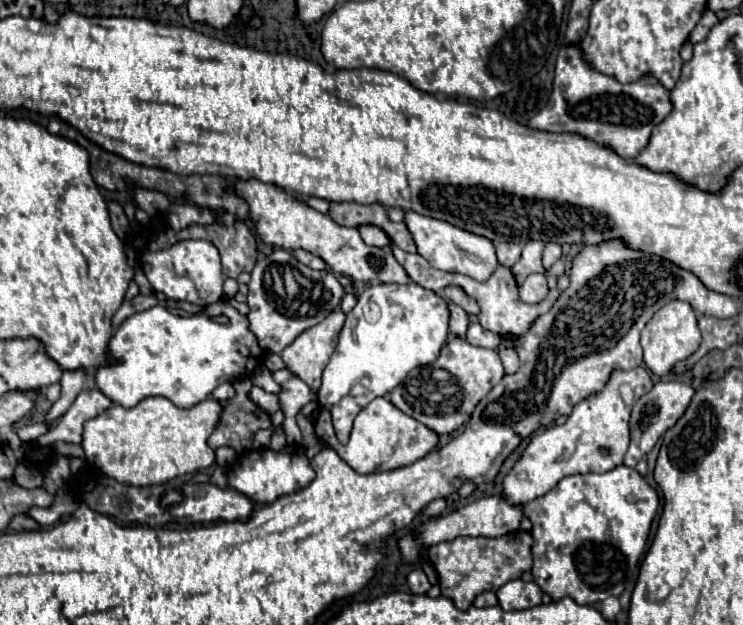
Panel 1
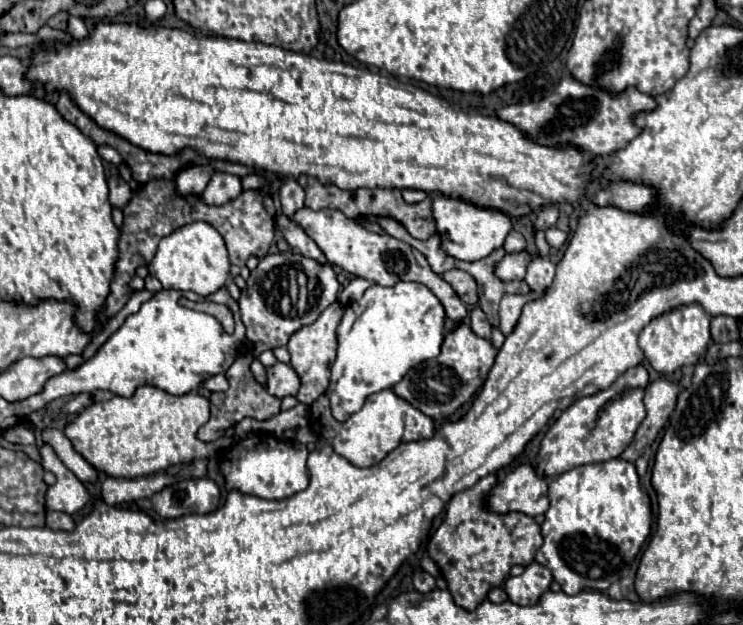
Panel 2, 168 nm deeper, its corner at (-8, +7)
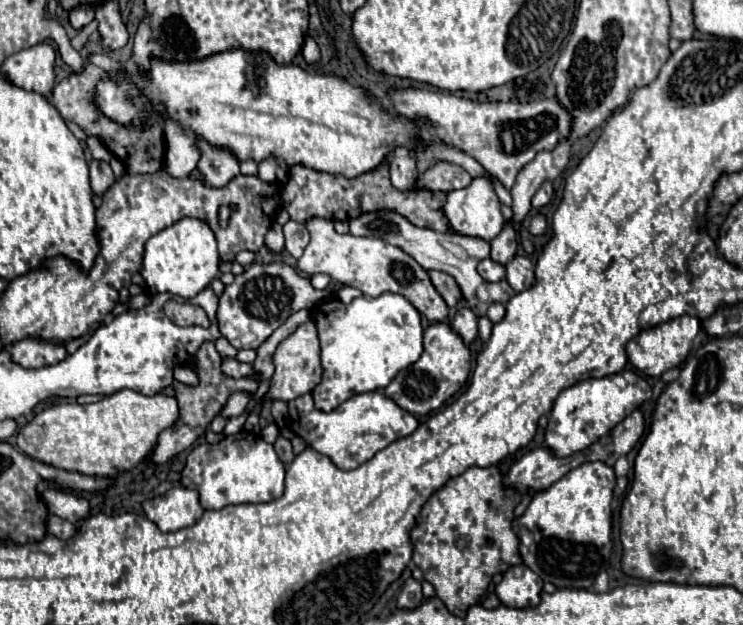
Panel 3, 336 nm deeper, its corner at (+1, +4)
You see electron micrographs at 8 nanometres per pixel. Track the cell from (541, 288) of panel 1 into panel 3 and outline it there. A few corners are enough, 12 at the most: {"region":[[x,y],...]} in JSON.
{"region":[[516,256],[506,264],[506,280],[516,290],[534,286],[534,262]]}

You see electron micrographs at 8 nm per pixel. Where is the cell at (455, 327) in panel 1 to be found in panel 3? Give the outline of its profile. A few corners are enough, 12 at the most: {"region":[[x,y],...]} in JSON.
{"region":[[310,218],[296,268],[364,296],[396,292],[430,322],[448,306],[402,248]]}

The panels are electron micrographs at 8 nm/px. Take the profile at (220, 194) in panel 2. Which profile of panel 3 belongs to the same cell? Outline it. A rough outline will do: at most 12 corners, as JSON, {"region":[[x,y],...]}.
{"region":[[198,140],[206,186],[222,188],[240,174],[228,150]]}

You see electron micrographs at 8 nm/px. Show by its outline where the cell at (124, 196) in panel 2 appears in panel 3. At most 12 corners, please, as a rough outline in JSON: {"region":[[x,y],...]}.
{"region":[[106,162],[90,164],[92,192],[102,194],[116,182]]}

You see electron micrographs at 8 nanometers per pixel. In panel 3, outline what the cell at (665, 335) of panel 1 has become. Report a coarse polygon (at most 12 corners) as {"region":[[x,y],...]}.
{"region":[[688,314],[642,330],[628,360],[662,376],[690,354],[700,322]]}

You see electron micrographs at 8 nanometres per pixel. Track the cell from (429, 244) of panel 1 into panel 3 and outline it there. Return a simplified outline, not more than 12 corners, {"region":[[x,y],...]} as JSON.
{"region":[[490,180],[442,206],[452,232],[492,242],[506,222]]}

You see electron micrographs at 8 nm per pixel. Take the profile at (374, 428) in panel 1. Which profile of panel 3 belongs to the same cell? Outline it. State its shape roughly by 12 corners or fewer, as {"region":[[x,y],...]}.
{"region":[[380,392],[330,414],[312,394],[288,402],[288,426],[354,470],[418,420]]}

